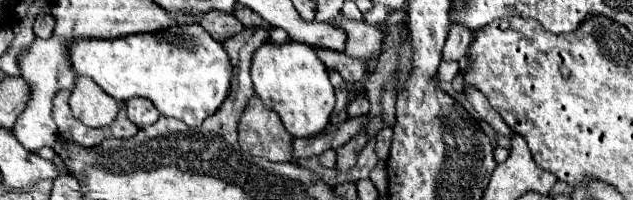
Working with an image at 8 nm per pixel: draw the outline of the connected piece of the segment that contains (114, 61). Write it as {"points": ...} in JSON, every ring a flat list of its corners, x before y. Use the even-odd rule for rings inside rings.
{"points":[[181,23,163,33,135,33,121,39,79,39,69,51,75,75,91,77,113,99,153,99,161,115,199,127,225,101,231,87,231,63,223,45,201,25]]}

